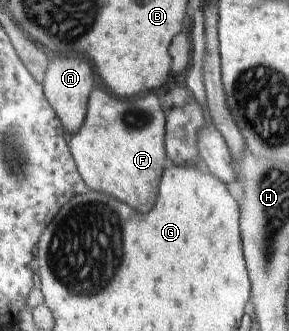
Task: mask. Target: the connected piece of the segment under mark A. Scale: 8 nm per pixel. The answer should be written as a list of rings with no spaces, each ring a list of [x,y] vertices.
[[[55,58],[45,74],[42,87],[45,98],[56,112],[57,118],[70,134],[75,134],[85,122],[86,110],[91,91],[95,88],[95,78],[87,58]]]

